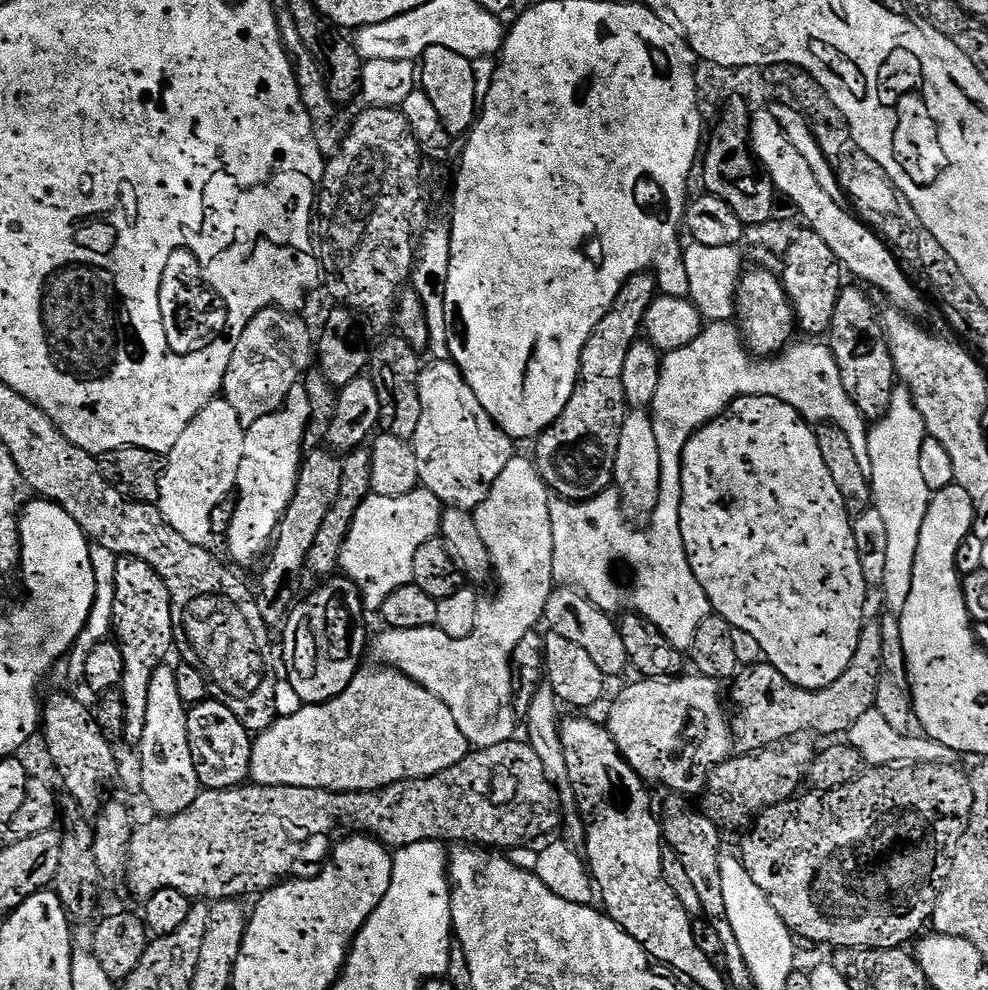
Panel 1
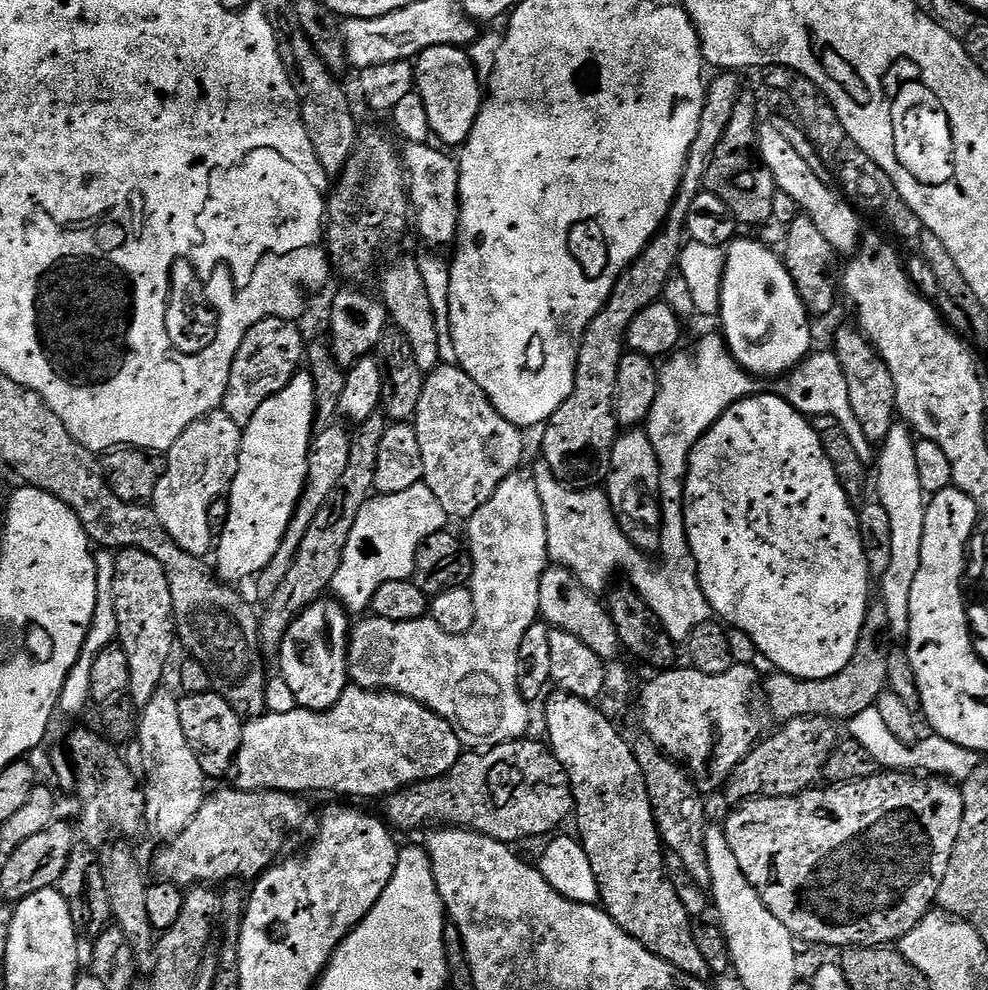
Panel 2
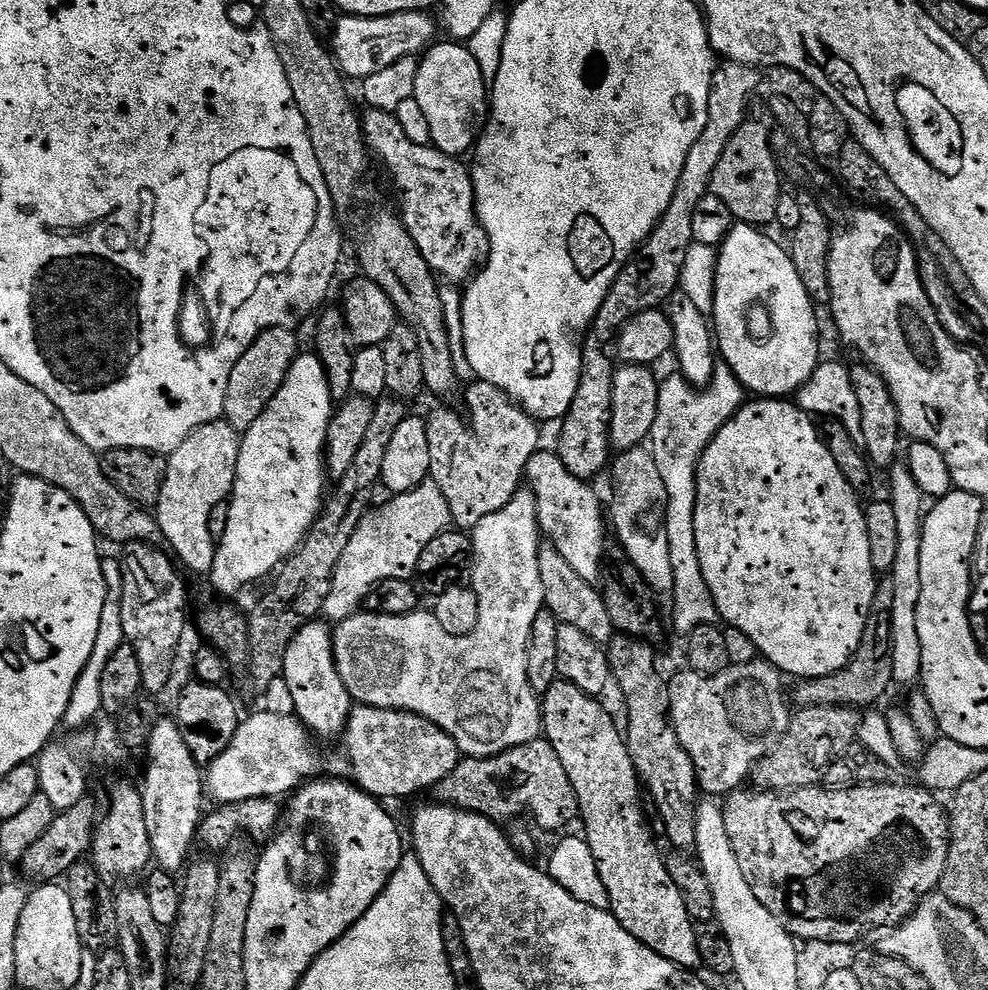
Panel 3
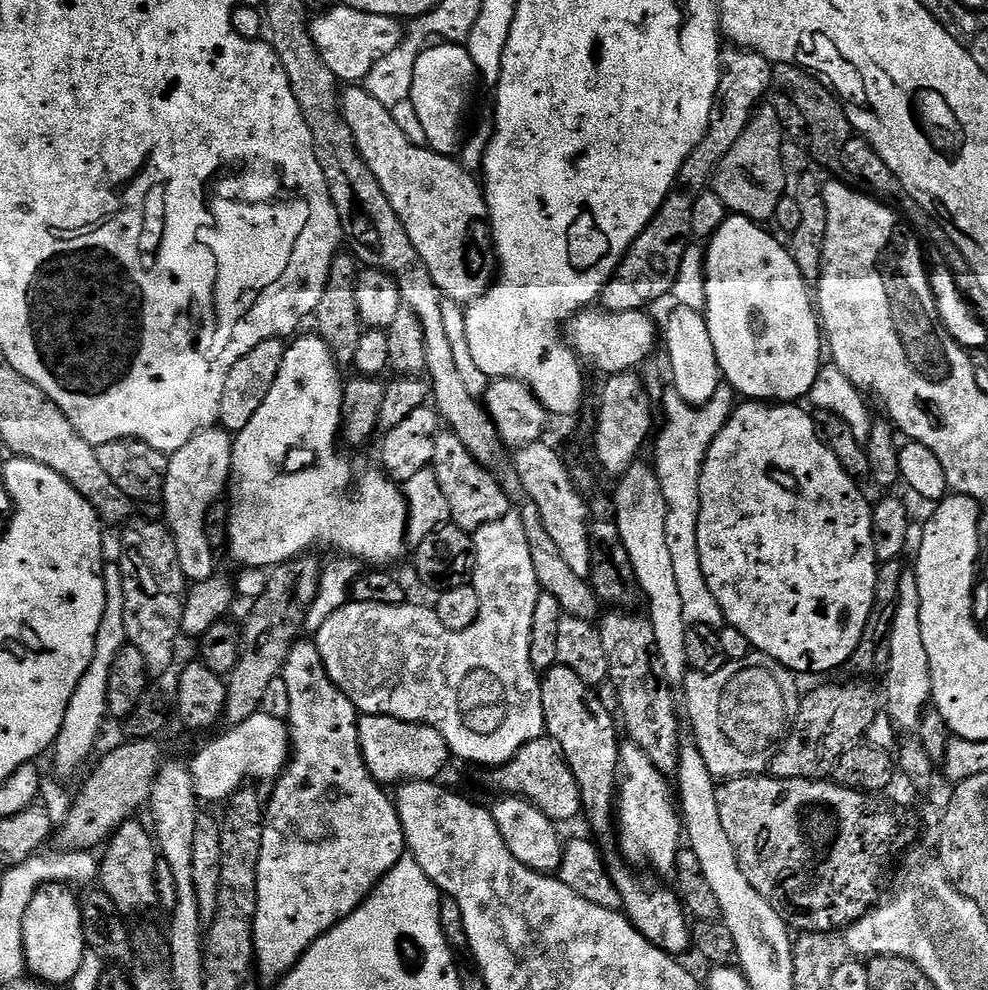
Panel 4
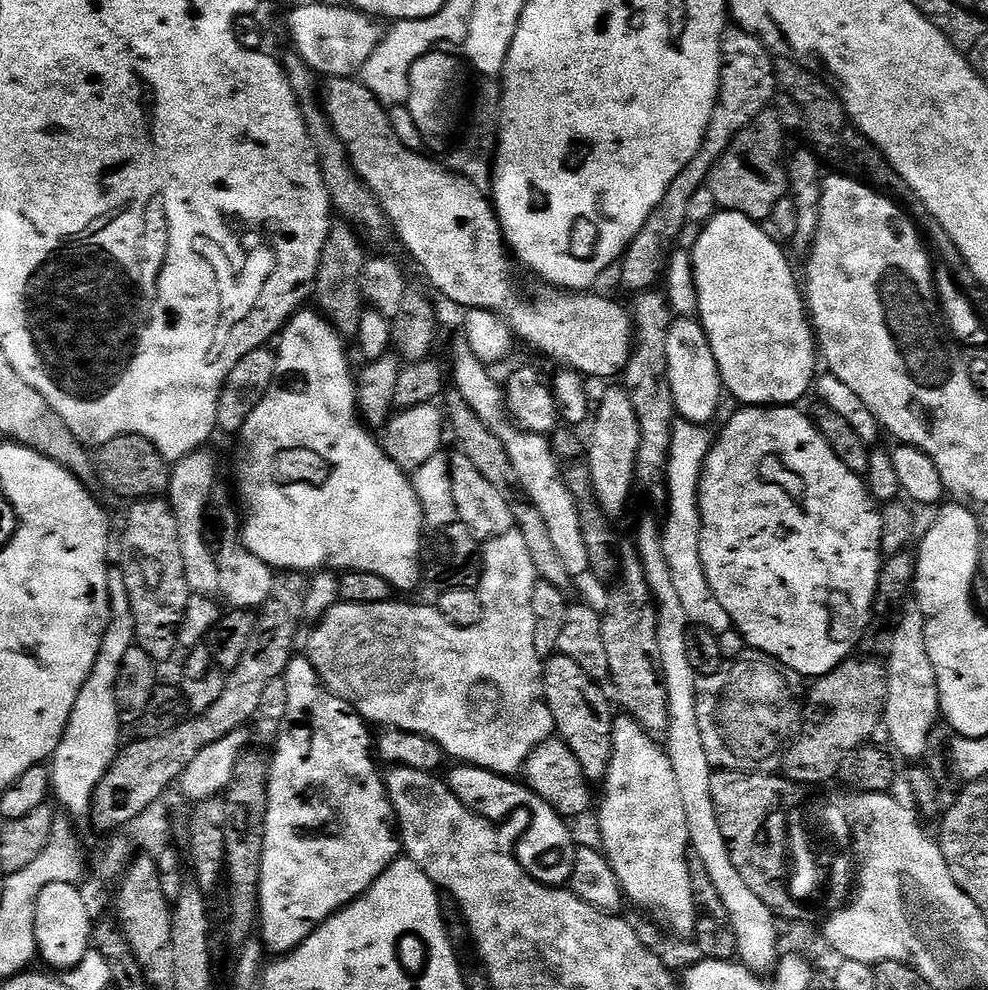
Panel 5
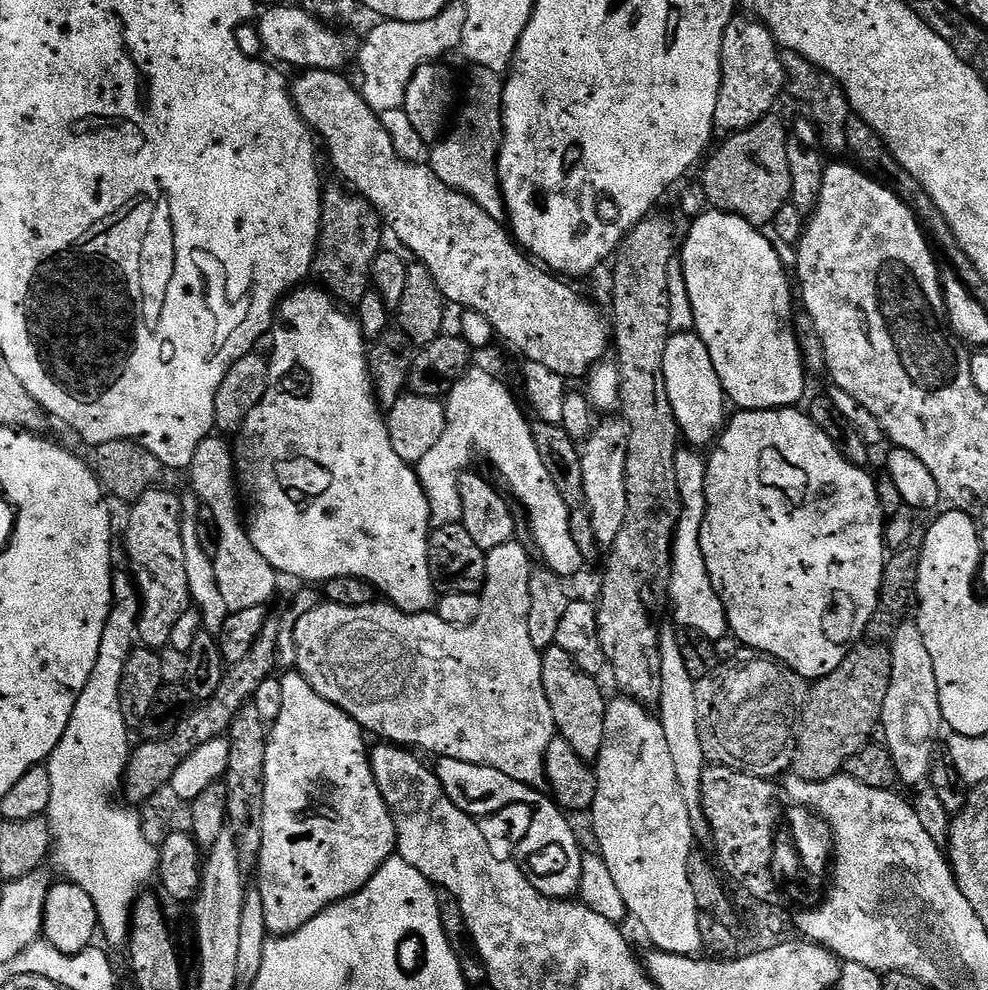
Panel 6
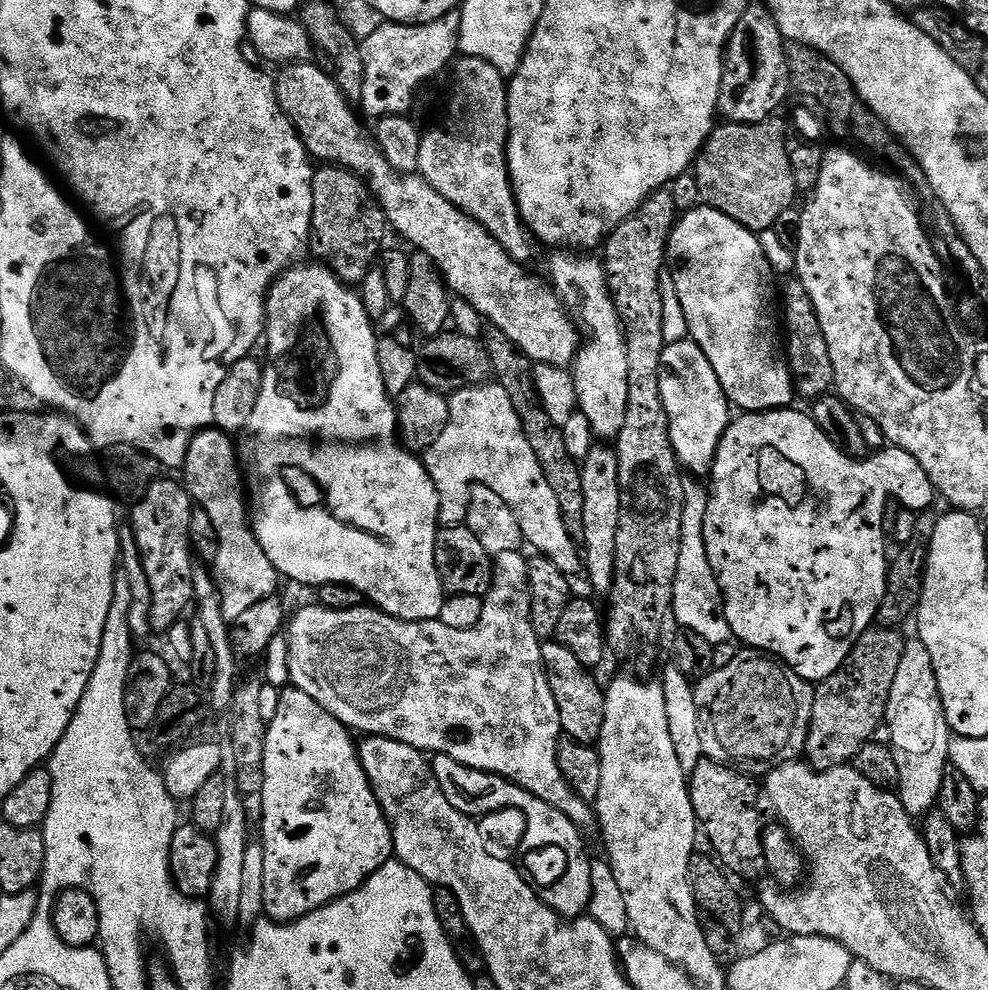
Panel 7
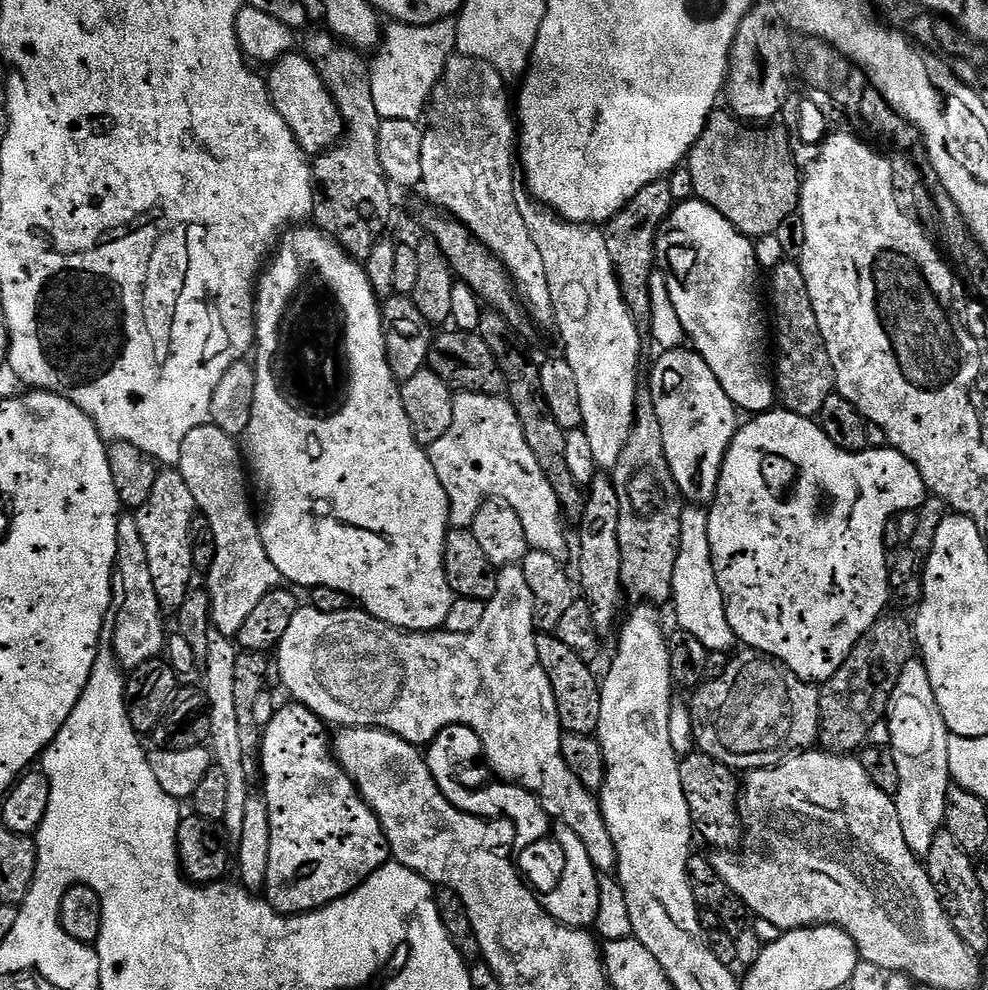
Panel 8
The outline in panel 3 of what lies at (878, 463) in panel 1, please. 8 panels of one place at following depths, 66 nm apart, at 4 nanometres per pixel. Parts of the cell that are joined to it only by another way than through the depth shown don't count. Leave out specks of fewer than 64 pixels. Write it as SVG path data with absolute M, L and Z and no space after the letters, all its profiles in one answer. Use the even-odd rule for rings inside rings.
M900 462L891 469L894 518L898 522L898 558L890 579L894 582L894 610L892 611L892 657L894 658L893 681L899 684L915 685L920 679L922 666L922 646L918 643L918 598L922 594L922 538L920 530L924 527L926 497L921 492L914 474L910 474L907 463Z

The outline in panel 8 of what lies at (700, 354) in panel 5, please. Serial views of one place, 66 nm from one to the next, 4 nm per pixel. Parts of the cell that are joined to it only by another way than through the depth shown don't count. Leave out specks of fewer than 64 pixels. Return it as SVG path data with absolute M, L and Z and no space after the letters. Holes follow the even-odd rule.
M664 350L659 353L656 365L652 368L650 391L658 420L662 422L662 442L666 446L666 458L670 462L670 474L678 482L678 490L685 501L696 506L707 505L716 497L716 487L720 481L720 471L724 465L724 455L728 453L730 442L736 436L738 409L730 402L726 390L714 378L714 370L695 350Z

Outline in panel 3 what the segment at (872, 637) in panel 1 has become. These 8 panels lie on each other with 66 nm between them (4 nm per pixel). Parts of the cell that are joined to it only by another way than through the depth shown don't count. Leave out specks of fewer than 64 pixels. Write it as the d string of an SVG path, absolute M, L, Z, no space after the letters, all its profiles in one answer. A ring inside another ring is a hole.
M890 578L879 581L876 597L872 603L872 613L868 615L868 621L862 634L862 642L858 650L852 656L852 661L842 670L838 670L829 676L819 676L816 680L804 680L796 688L797 705L800 708L813 708L814 706L842 706L857 710L868 710L876 704L888 692L888 687L893 687L894 658L892 657L892 611L894 610L894 582Z

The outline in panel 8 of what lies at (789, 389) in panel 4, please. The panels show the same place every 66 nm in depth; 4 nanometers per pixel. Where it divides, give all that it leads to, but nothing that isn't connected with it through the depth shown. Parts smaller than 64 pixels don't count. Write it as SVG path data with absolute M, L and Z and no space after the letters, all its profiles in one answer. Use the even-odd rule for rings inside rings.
M695 198L677 203L673 207L672 213L660 225L660 232L656 236L656 268L664 273L666 290L670 290L670 300L674 302L674 310L678 310L678 320L682 322L684 327L684 335L690 344L692 340L691 347L704 359L706 366L710 366L710 370L714 370L714 378L718 378L722 390L726 390L730 402L735 404L741 413L748 412L744 414L767 412L778 400L778 393L773 377L770 375L769 365L768 368L764 365L764 312L760 309L760 296L756 293L756 271L759 270L760 264L756 261L756 248L752 244L755 243L749 237L743 236L725 216L718 214L718 210L714 210L703 200Z

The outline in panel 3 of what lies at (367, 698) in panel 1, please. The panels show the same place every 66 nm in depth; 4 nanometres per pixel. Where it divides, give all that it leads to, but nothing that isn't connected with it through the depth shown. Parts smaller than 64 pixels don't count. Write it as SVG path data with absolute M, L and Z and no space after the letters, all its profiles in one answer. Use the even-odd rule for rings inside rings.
M353 707L348 715L348 725L342 733L344 756L352 767L351 779L357 788L377 798L384 796L412 796L415 792L435 789L442 778L446 778L460 765L462 753L460 747L434 722L422 718L413 712L396 712L393 708ZM257 710L253 716L245 715L243 717L242 722L238 726L238 730L234 734L234 738L230 742L230 746L226 746L226 750L222 750L218 753L215 758L212 759L211 764L207 765L206 768L206 792L209 797L212 796L217 801L215 802L217 805L223 806L226 804L241 804L242 802L246 802L247 800L266 800L269 798L281 798L280 796L287 797L289 794L296 791L297 788L300 787L301 784L313 779L317 775L316 772L320 768L320 756L316 753L316 748L314 745L313 737L310 735L307 728L304 727L303 724L300 723L299 720L296 719L295 716L283 716L282 714L270 714L269 712L265 712L263 710Z

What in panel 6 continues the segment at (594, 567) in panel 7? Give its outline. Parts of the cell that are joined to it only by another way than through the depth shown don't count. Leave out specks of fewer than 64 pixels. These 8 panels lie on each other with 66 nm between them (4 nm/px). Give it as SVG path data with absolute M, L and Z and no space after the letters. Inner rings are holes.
M604 418L604 420L593 427L592 432L588 435L588 439L583 441L580 448L580 461L582 462L582 486L586 490L586 506L590 510L590 526L594 526L594 536L596 541L601 546L610 546L614 542L614 538L618 538L618 530L622 530L622 521L626 518L626 454L628 453L628 425L624 423L623 419L616 418L616 420L608 420L612 418Z

